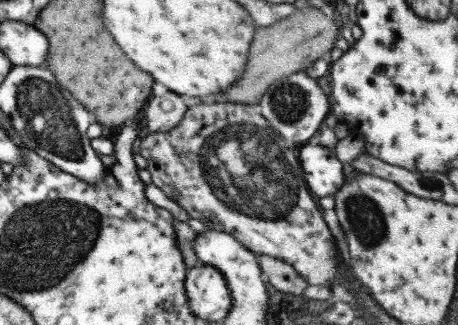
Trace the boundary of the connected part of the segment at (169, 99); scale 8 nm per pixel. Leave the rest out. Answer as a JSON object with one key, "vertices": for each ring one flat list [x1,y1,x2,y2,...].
{"vertices":[[172,92,150,98,146,102,146,108,144,108,148,132,158,134,158,132,172,130,174,126,179,125,186,108,186,105,180,100,180,96]]}

